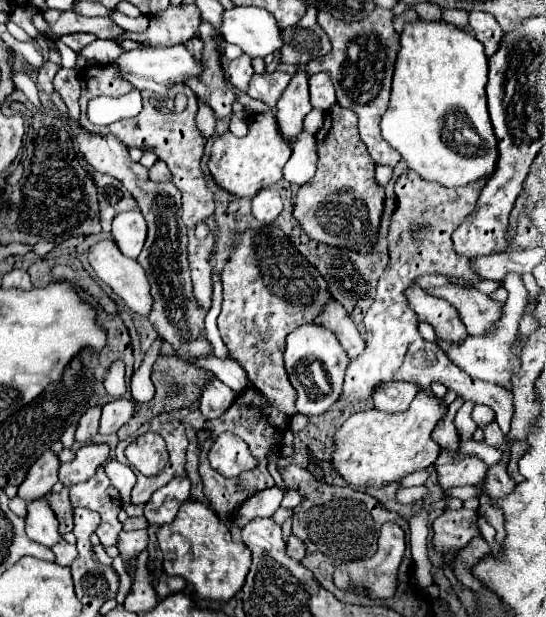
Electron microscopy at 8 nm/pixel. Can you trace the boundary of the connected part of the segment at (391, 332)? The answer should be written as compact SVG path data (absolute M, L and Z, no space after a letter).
M407 168L395 182L395 194L397 194L397 206L391 214L391 224L387 232L389 240L389 264L385 272L379 278L377 284L377 296L371 304L367 316L365 316L365 352L353 360L345 374L345 390L343 398L347 404L355 404L357 400L371 400L371 394L377 384L385 380L411 380L417 382L419 388L431 392L431 382L441 382L449 390L453 390L459 398L471 400L475 404L487 404L495 410L495 422L503 430L503 434L509 432L509 424L513 418L511 402L513 394L509 390L503 390L501 386L489 386L489 382L475 382L473 378L467 378L463 370L459 370L451 358L435 344L421 338L417 326L419 318L411 310L409 300L405 292L415 286L417 278L423 274L439 274L449 278L463 278L469 284L479 282L479 274L471 268L471 260L459 256L453 250L451 234L459 228L459 224L475 210L477 198L481 194L481 188L485 184L485 178L479 178L477 182L469 182L465 186L447 188L437 182L427 182L415 170Z

